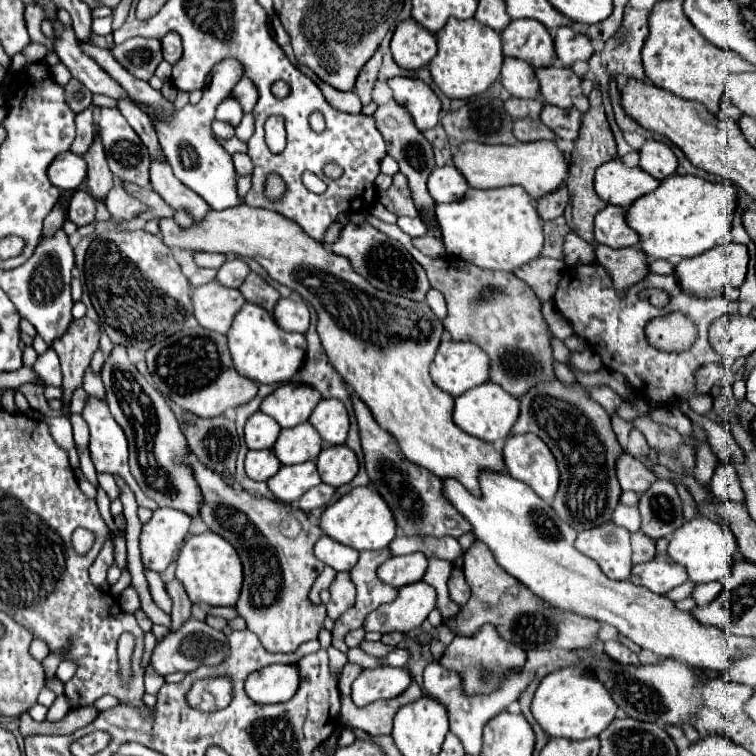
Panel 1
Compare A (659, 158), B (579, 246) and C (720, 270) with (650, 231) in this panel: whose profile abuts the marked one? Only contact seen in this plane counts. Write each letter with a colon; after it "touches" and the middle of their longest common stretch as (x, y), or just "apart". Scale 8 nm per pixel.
A: touches (669, 175)
B: apart
C: touches (700, 252)

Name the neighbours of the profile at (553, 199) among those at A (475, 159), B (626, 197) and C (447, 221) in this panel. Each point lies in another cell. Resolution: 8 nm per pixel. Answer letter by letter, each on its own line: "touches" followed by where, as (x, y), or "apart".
A: touches (549, 193)
B: apart
C: touches (537, 212)

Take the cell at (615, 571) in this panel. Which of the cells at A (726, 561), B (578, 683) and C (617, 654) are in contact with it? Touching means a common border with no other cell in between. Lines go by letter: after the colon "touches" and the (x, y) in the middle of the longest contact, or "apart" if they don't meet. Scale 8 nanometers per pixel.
A: apart
B: apart
C: apart

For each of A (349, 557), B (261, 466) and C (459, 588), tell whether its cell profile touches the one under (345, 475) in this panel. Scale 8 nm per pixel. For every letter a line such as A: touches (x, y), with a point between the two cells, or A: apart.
A: apart
B: apart
C: apart

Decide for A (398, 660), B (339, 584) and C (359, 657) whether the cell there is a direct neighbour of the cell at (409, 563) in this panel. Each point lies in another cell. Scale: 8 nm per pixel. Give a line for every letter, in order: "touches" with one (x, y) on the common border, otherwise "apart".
A: apart
B: apart
C: apart

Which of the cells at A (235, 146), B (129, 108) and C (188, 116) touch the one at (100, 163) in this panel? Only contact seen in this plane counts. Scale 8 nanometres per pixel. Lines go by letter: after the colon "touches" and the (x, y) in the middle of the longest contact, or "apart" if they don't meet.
A: apart
B: apart
C: apart

